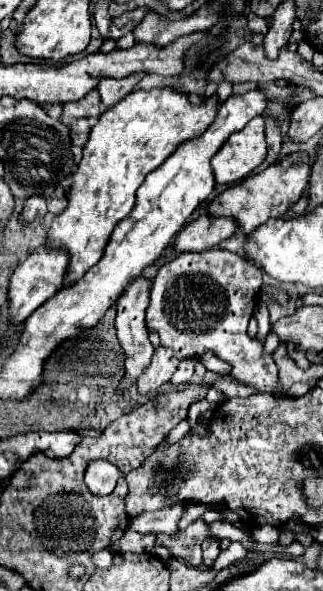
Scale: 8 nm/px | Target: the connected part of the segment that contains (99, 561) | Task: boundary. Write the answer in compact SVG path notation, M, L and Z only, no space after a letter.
M108 549L101 550L96 552L92 556L92 561L95 566L99 569L108 569L113 564L114 553Z

